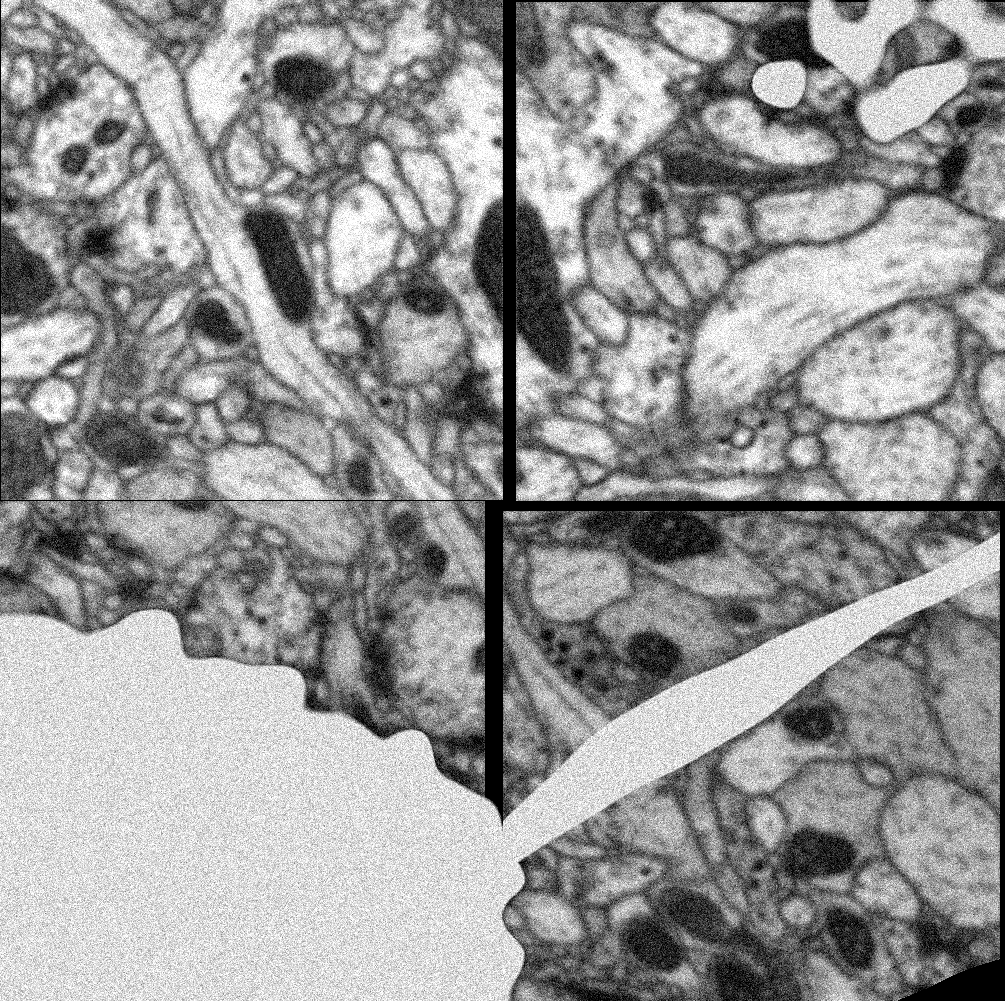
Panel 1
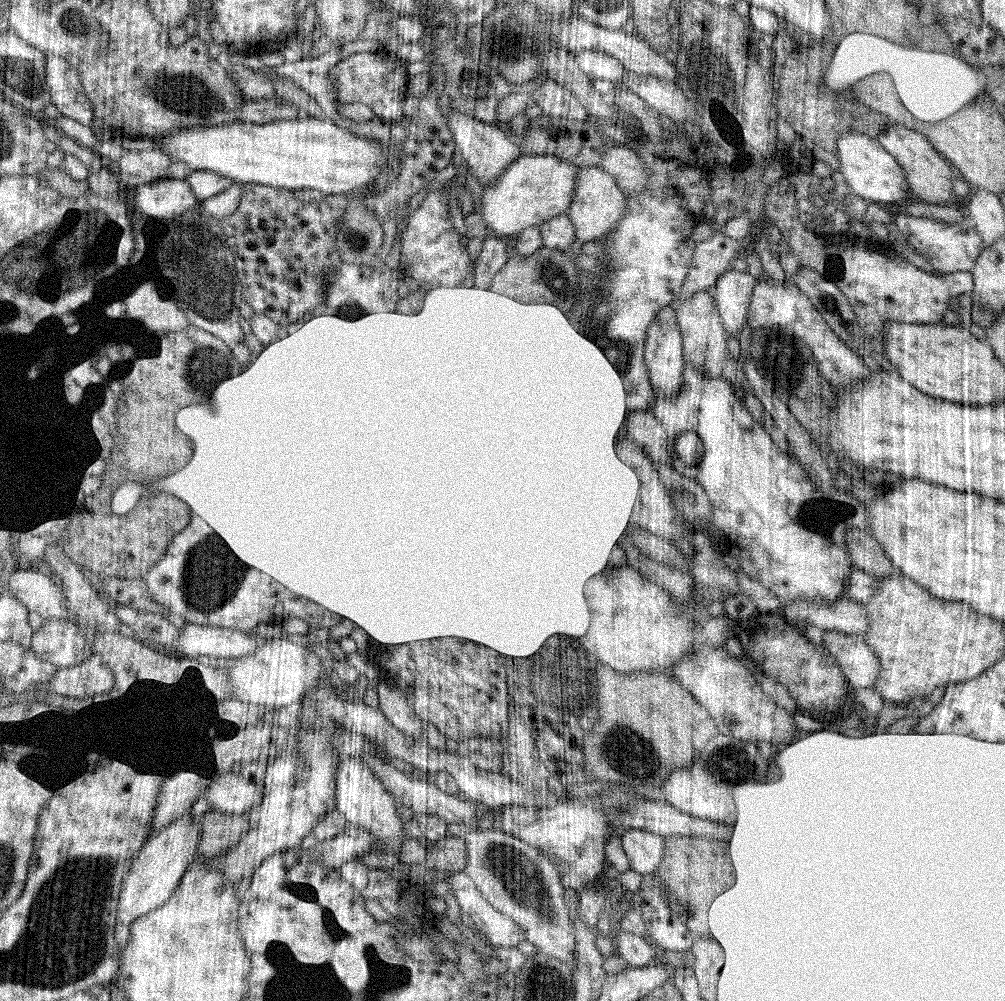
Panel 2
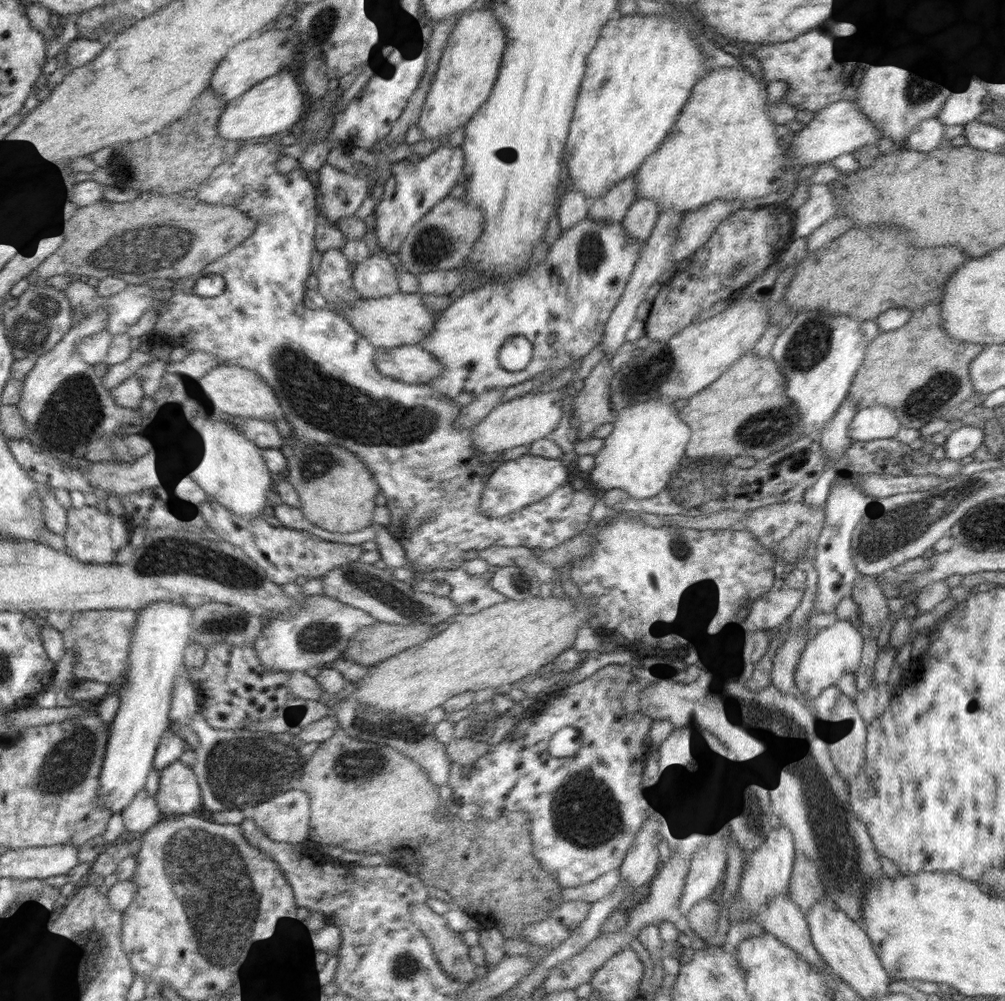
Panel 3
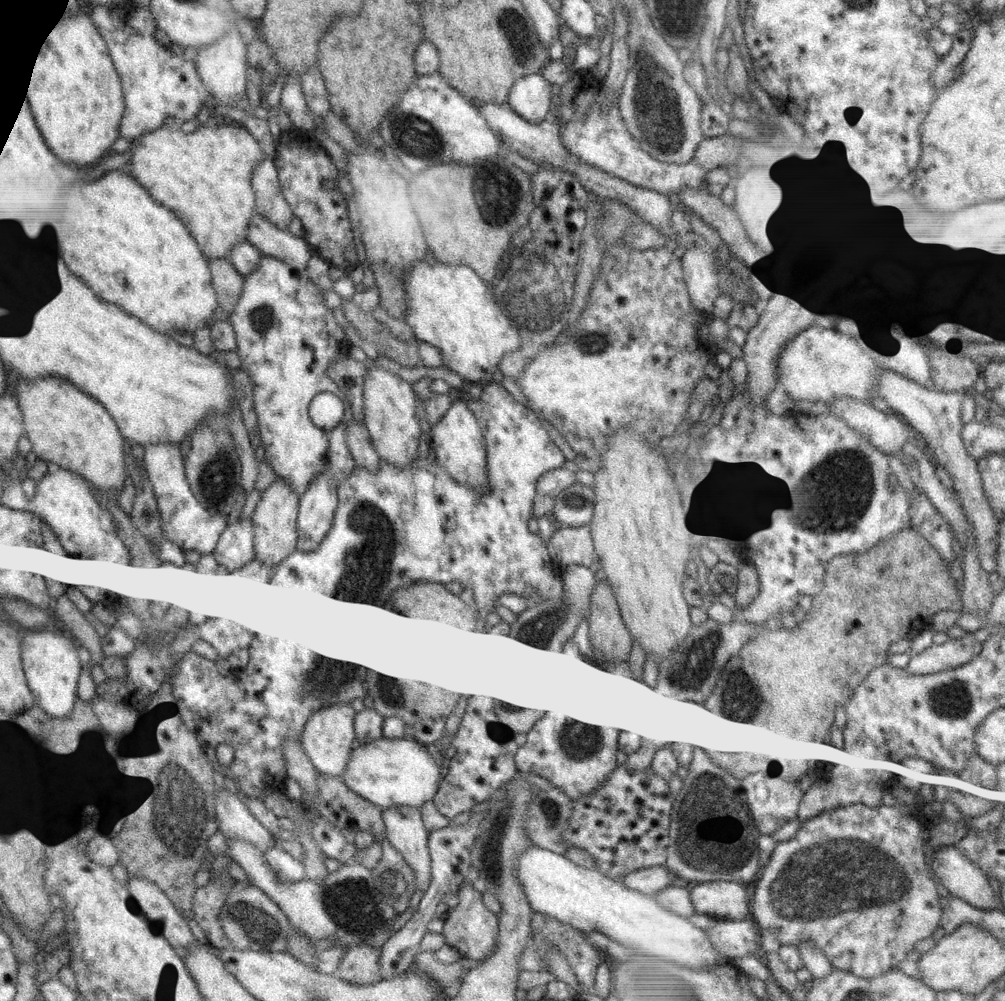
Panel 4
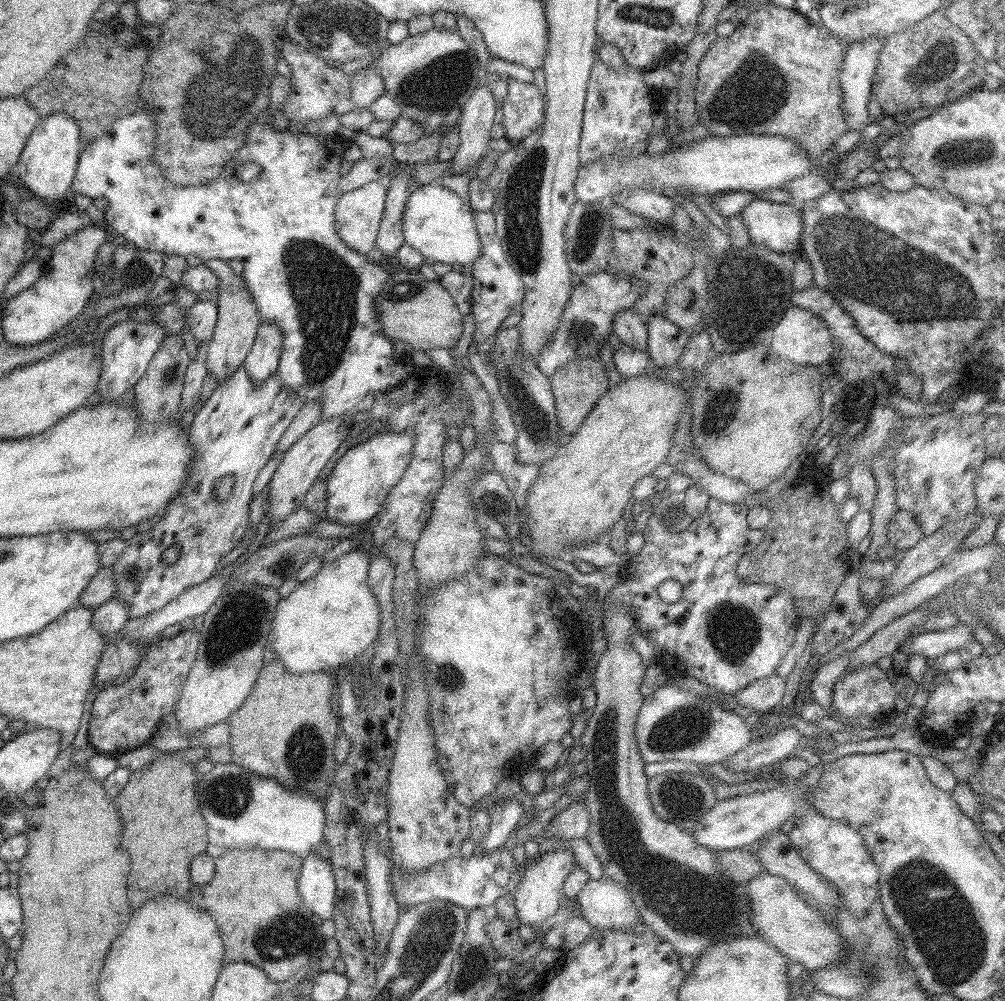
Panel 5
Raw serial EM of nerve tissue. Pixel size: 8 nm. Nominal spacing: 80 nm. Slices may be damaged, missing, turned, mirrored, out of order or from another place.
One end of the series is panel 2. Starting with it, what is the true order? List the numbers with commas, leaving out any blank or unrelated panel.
2, 4, 3, 5, 1

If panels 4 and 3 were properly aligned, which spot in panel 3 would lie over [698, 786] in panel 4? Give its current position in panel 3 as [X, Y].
[290, 748]

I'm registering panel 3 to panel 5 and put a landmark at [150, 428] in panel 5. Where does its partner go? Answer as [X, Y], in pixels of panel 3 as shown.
[469, 232]

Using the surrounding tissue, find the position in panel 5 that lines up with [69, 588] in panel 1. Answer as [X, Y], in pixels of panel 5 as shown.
[880, 450]

